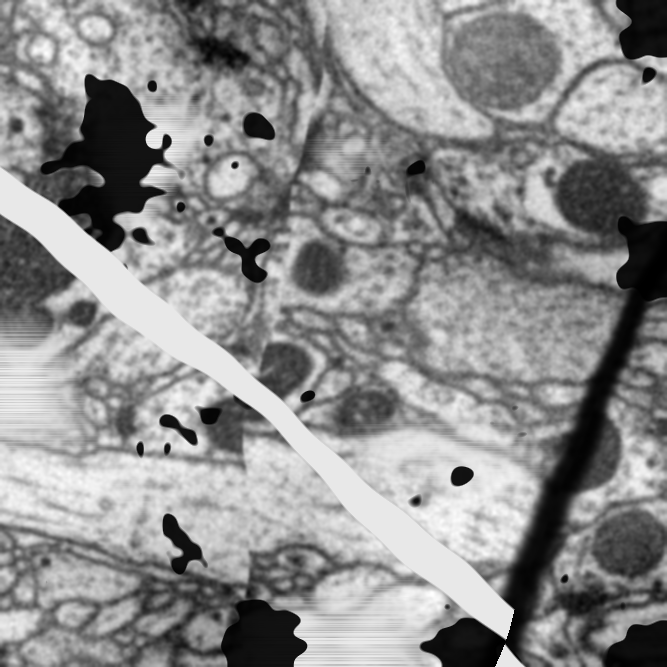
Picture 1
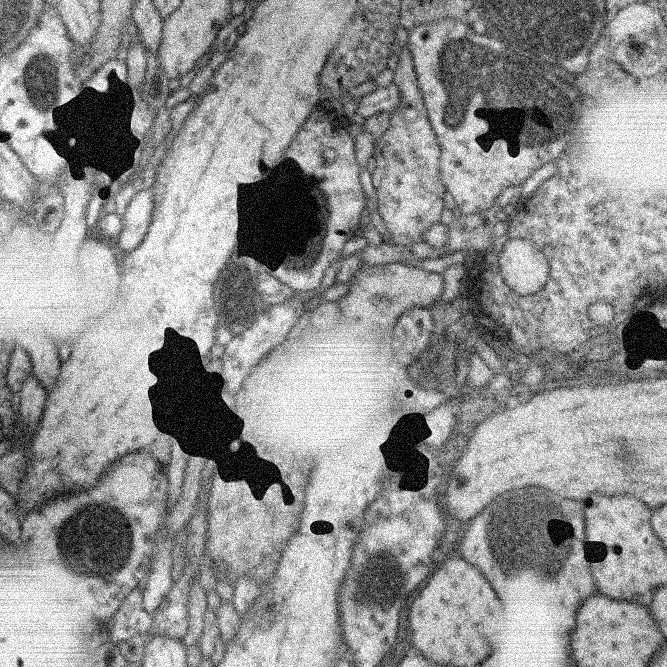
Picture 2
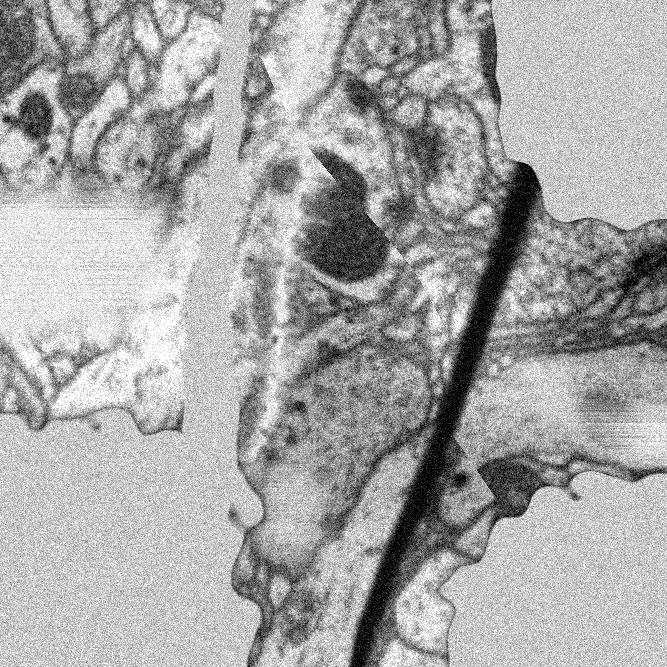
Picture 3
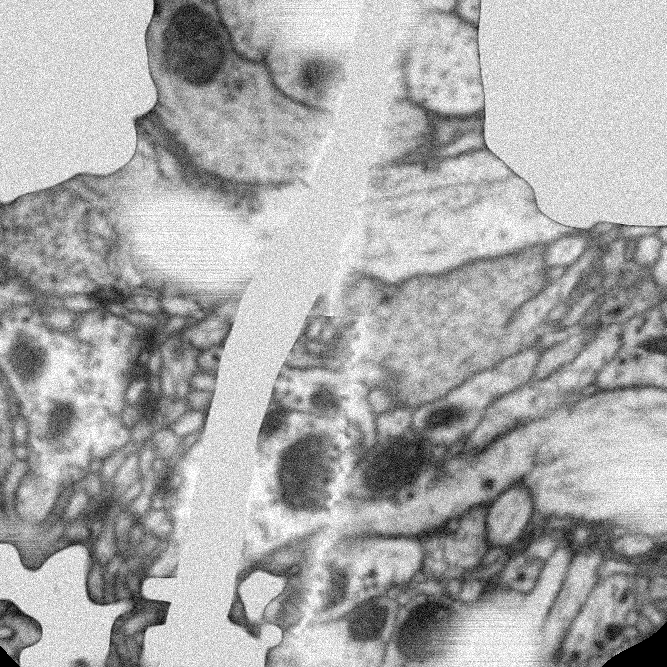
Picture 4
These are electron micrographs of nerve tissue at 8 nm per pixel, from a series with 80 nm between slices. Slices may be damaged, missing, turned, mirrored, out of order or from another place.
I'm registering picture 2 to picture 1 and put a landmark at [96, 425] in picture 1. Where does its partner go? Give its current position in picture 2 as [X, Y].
[349, 101]

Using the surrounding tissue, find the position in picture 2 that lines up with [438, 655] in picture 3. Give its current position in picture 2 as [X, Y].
[449, 658]

